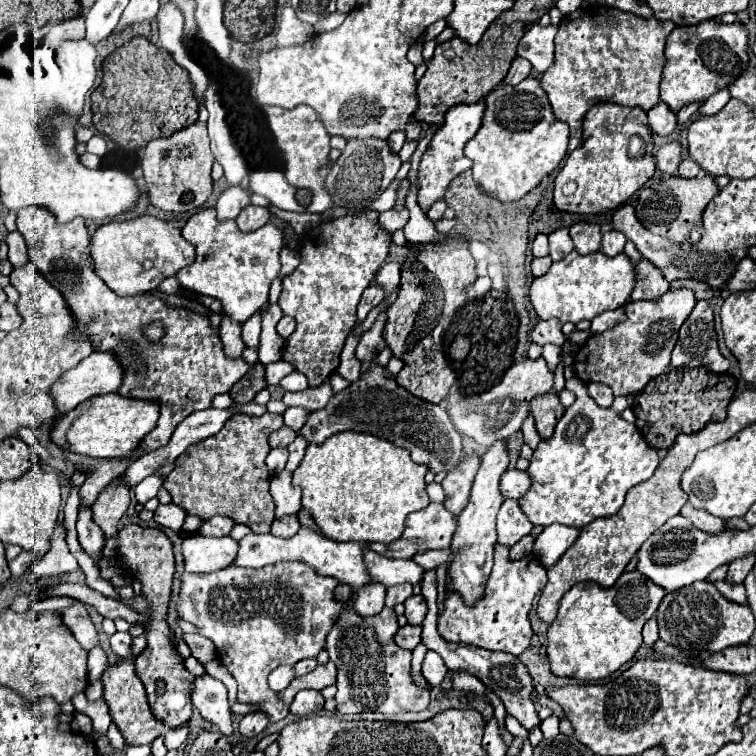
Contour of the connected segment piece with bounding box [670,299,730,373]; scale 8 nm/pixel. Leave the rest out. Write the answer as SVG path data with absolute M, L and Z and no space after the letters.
M700 299L692 313L686 317L680 327L676 347L672 351L672 367L700 367L706 365L712 373L724 373L730 367L730 361L720 353L716 333L714 333L714 315L706 299Z

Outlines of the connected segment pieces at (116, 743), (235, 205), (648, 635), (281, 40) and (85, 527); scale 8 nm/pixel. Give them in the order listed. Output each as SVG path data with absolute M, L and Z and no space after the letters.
M112 723L110 725L110 729L108 729L108 739L110 739L110 743L112 743L112 747L114 749L118 749L118 751L122 751L123 747L126 747L126 741L124 741L124 737L122 737L122 733L118 731L118 727Z
M228 187L216 201L218 219L236 219L238 213L250 205L252 191L244 187Z
M650 619L648 625L644 625L642 635L644 635L644 643L646 643L648 647L652 647L652 645L658 641L658 625L656 625L656 619Z
M286 3L282 7L282 19L280 19L278 33L276 33L276 47L300 45L300 43L308 41L312 35L314 35L314 29L310 25L306 25L306 23L300 23L296 13Z
M80 505L76 529L78 541L88 555L94 555L104 547L104 533L100 533L100 527L92 521L92 505Z

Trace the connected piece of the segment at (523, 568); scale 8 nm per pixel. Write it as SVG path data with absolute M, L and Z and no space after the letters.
M494 545L494 567L488 577L484 595L474 601L474 605L466 605L460 593L454 589L446 589L444 595L444 611L438 619L438 631L446 641L456 641L464 645L476 645L490 651L506 651L512 655L520 655L532 637L532 627L528 621L528 611L532 607L534 597L546 585L546 569L540 567L534 555L524 555L522 559L510 559L510 549L506 545Z

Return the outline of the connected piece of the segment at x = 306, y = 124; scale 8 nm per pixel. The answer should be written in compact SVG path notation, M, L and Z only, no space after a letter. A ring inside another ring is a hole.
M266 105L264 113L268 117L268 125L274 133L276 147L282 157L282 173L286 181L296 189L310 189L312 191L312 203L308 207L308 213L322 213L332 207L332 197L328 189L324 189L326 177L332 169L330 161L330 137L324 129L324 123L320 123L320 117L316 117L316 111L308 105L298 105L294 109L280 109L274 105Z

